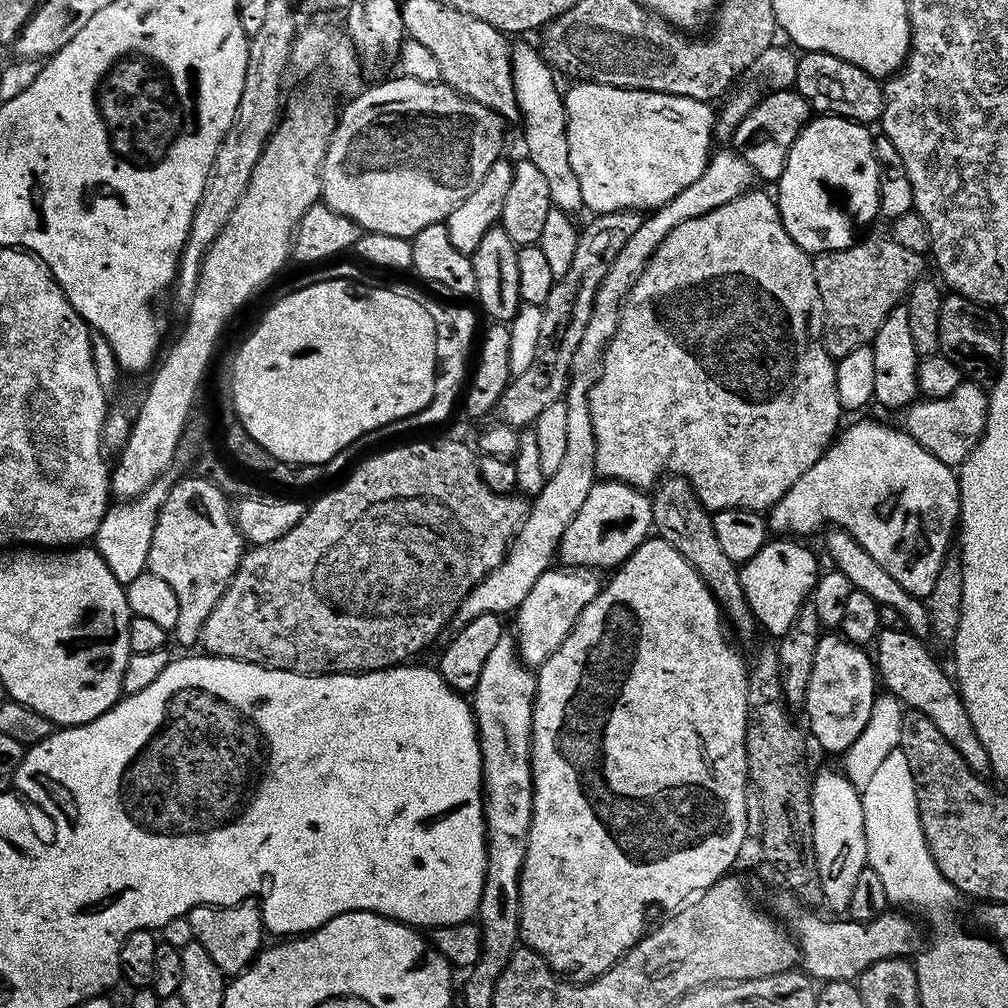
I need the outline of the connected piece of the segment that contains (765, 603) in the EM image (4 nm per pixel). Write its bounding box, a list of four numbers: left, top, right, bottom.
[740,538,822,638]

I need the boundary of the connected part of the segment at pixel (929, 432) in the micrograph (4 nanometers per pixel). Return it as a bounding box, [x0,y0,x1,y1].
[902,382,990,466]

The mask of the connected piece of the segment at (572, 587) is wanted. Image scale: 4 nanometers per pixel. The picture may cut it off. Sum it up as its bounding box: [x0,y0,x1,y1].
[515,570,602,670]

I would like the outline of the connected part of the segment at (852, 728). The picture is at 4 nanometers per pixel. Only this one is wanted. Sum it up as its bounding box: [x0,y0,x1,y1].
[808,634,878,754]

